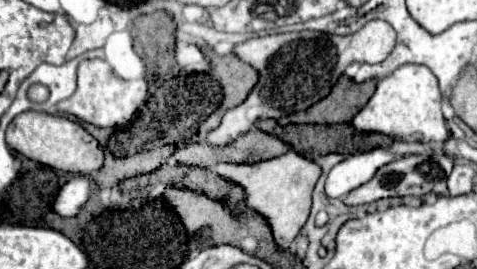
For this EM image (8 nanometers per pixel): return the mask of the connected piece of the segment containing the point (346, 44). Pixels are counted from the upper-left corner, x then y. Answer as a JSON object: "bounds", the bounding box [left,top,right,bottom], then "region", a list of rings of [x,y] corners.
{"bounds":[207,21,395,147],"region":[[[369,21],[353,35],[325,35],[317,31],[299,31],[299,33],[277,33],[265,37],[253,37],[233,47],[233,53],[249,63],[259,73],[259,81],[249,93],[249,97],[229,109],[219,127],[207,133],[207,143],[215,147],[225,147],[235,141],[239,135],[247,133],[257,119],[281,119],[295,111],[303,111],[313,103],[329,95],[335,81],[343,75],[345,67],[363,61],[363,63],[381,63],[395,47],[395,29],[387,21]]]}

